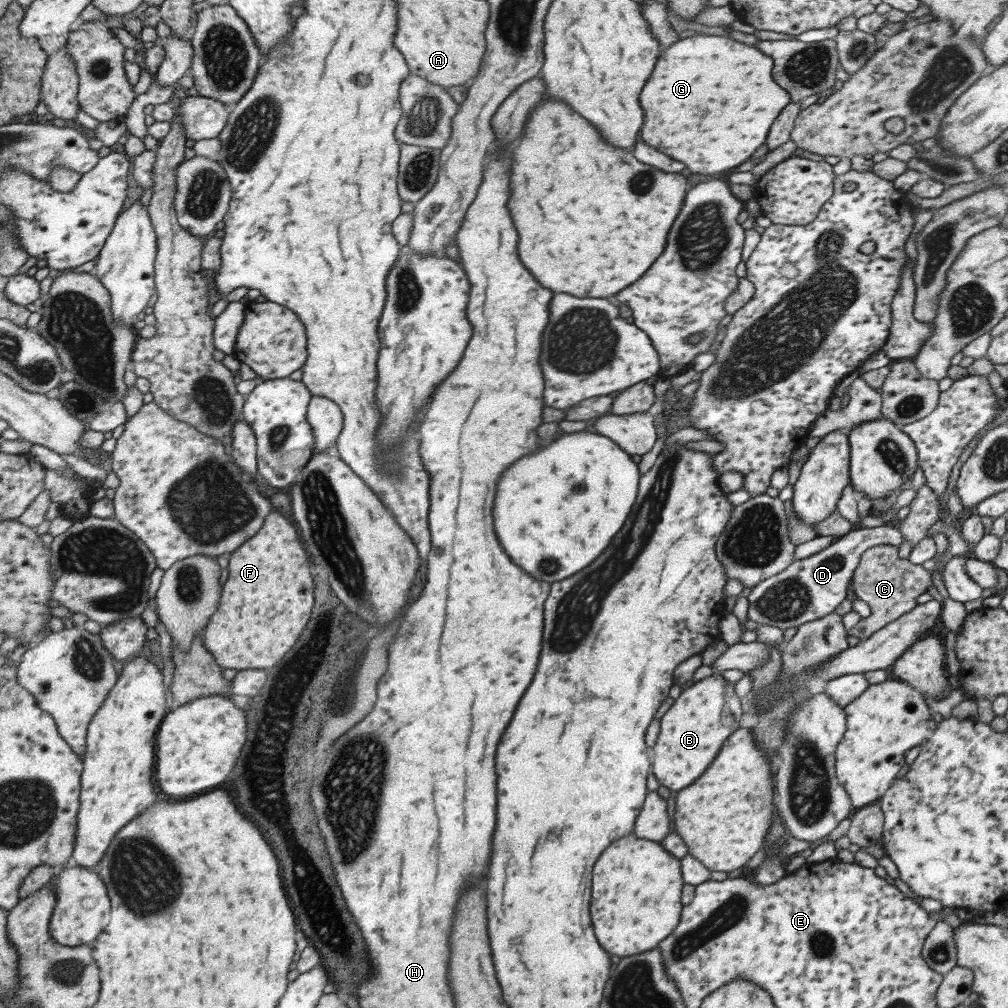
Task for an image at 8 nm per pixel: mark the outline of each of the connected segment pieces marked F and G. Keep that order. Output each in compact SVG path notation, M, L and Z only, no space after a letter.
M270 513L265 516L259 532L231 554L227 570L229 576L223 584L223 596L219 598L217 612L209 616L208 623L201 630L202 644L222 669L231 668L238 671L271 668L295 644L303 630L303 624L307 624L309 620L309 612L313 606L309 558L299 544L295 528L279 514Z
M687 33L657 58L639 94L639 106L643 110L641 138L647 146L685 164L693 174L717 174L745 162L763 144L771 122L789 102L789 94L771 78L769 56L730 37Z

